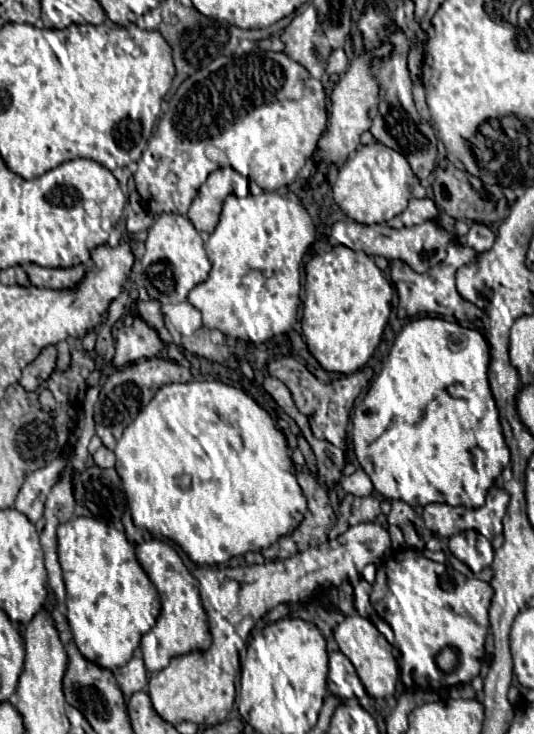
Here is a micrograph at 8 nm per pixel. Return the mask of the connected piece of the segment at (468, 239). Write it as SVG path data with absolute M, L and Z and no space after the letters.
M473 223L471 229L469 229L469 233L467 233L465 237L461 237L459 241L461 241L463 245L473 247L475 251L483 253L483 251L489 251L489 249L493 247L495 235L493 235L483 223Z

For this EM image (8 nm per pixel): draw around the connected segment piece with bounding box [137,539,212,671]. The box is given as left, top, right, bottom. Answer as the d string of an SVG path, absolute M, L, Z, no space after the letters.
M157 539L145 541L137 545L137 559L153 585L159 591L161 597L161 613L155 623L155 627L145 633L141 639L141 651L145 659L147 671L161 671L165 665L169 665L171 657L185 655L189 651L206 651L212 643L207 615L203 609L199 591L197 591L197 579L189 573L189 569L183 565L177 551Z

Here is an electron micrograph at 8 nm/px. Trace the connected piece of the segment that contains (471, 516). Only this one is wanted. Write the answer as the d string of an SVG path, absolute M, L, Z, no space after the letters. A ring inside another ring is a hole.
M491 487L487 493L487 503L479 509L465 509L465 507L445 507L447 513L439 515L431 513L431 527L429 529L443 529L445 533L439 533L439 537L451 537L453 533L461 533L465 529L475 529L489 541L497 535L501 535L501 519L509 505L509 493L501 487ZM435 523L441 523L437 527Z

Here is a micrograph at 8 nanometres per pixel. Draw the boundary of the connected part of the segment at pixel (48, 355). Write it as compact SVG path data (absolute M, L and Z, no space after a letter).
M47 347L43 349L43 353L33 361L29 363L25 369L23 369L23 375L19 379L19 383L23 385L23 389L29 389L29 391L35 391L55 369L55 359L57 359L57 349L55 347Z

